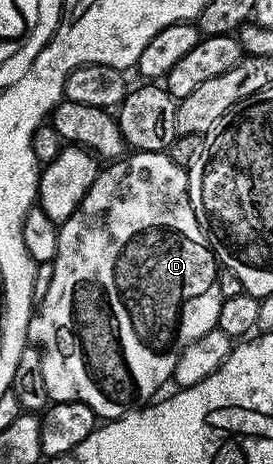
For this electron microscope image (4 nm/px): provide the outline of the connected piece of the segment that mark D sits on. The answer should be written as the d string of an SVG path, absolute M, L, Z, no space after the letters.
M137 151L124 154L122 157L108 162L100 170L93 181L89 193L81 201L81 205L59 227L59 240L54 263L50 264L51 280L47 283L47 292L42 292L37 306L31 316L31 324L27 326L27 338L41 353L41 370L45 372L45 386L49 388L49 397L56 403L84 403L95 411L100 420L120 419L136 405L146 405L160 394L166 383L174 376L175 366L181 353L197 337L205 337L205 333L216 330L221 305L224 298L219 290L220 264L215 252L207 241L207 235L201 229L197 217L193 213L193 205L189 201L187 188L187 172L184 167L172 161L167 153L158 151Z

